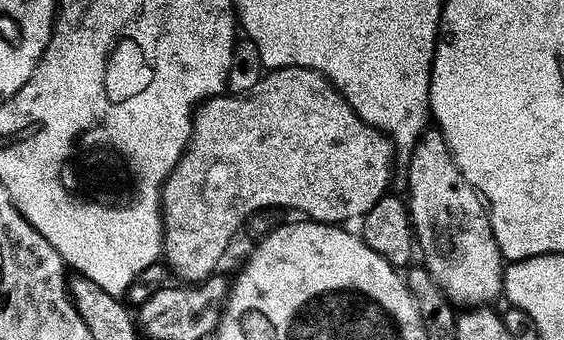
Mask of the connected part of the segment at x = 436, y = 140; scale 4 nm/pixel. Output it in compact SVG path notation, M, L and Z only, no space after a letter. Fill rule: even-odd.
M429 130L425 132L423 138L418 142L418 146L412 152L407 164L408 196L406 195L406 203L412 213L412 226L416 229L416 243L418 245L419 255L422 257L423 267L427 268L429 274L434 278L434 282L438 282L438 286L448 295L448 299L452 301L453 305L467 306L469 309L495 305L495 300L498 298L501 299L504 291L504 269L506 267L506 261L504 255L500 252L498 242L494 238L494 230L492 229L492 223L488 220L488 209L485 201L482 199L480 193L470 186L470 182L466 182L466 178L460 172L460 168L452 156L452 151L446 142L443 132L439 130Z

